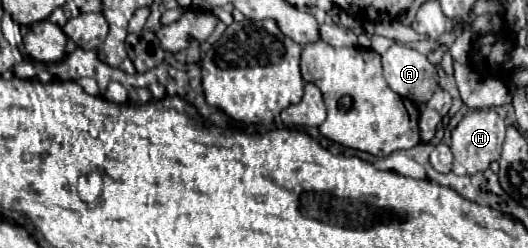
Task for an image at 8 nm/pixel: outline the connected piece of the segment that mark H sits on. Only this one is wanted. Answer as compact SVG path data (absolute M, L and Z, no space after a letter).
M492 109L470 111L452 131L450 149L454 153L454 173L456 175L474 175L478 171L486 171L492 161L500 159L500 151L504 145L506 123Z

